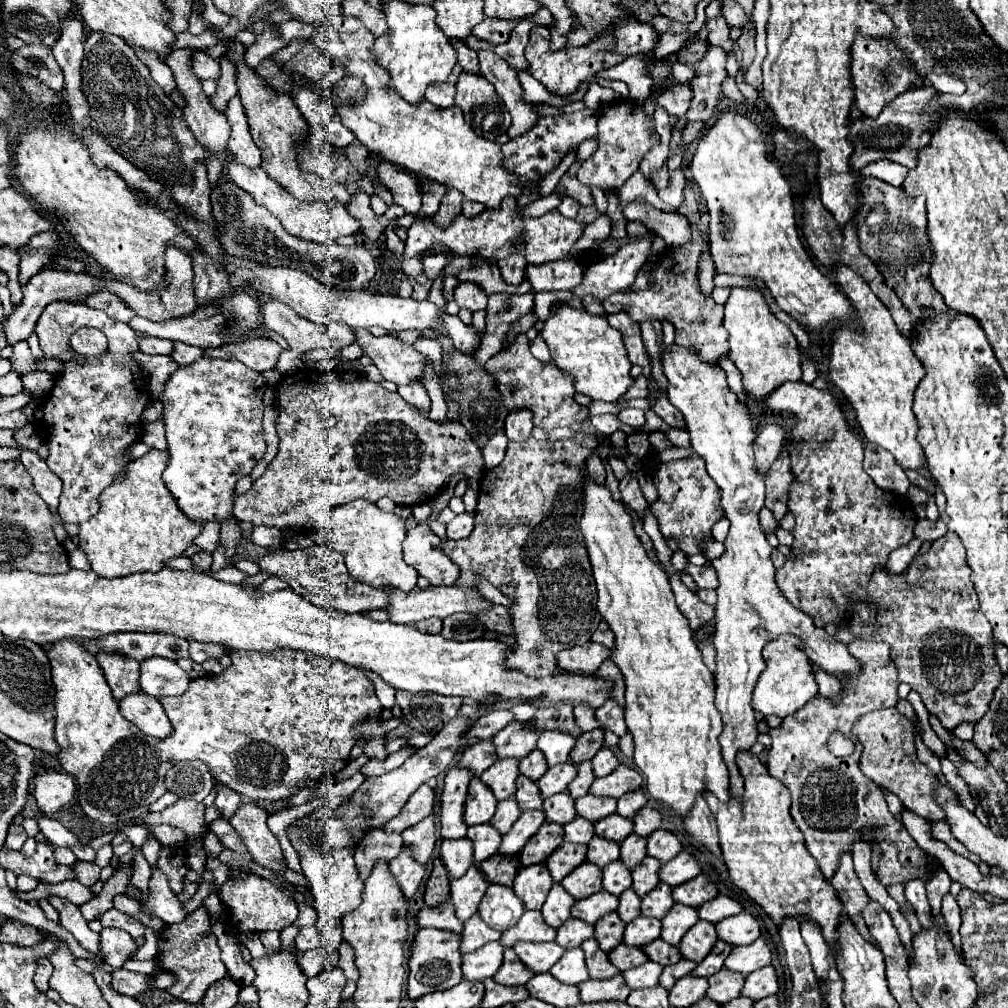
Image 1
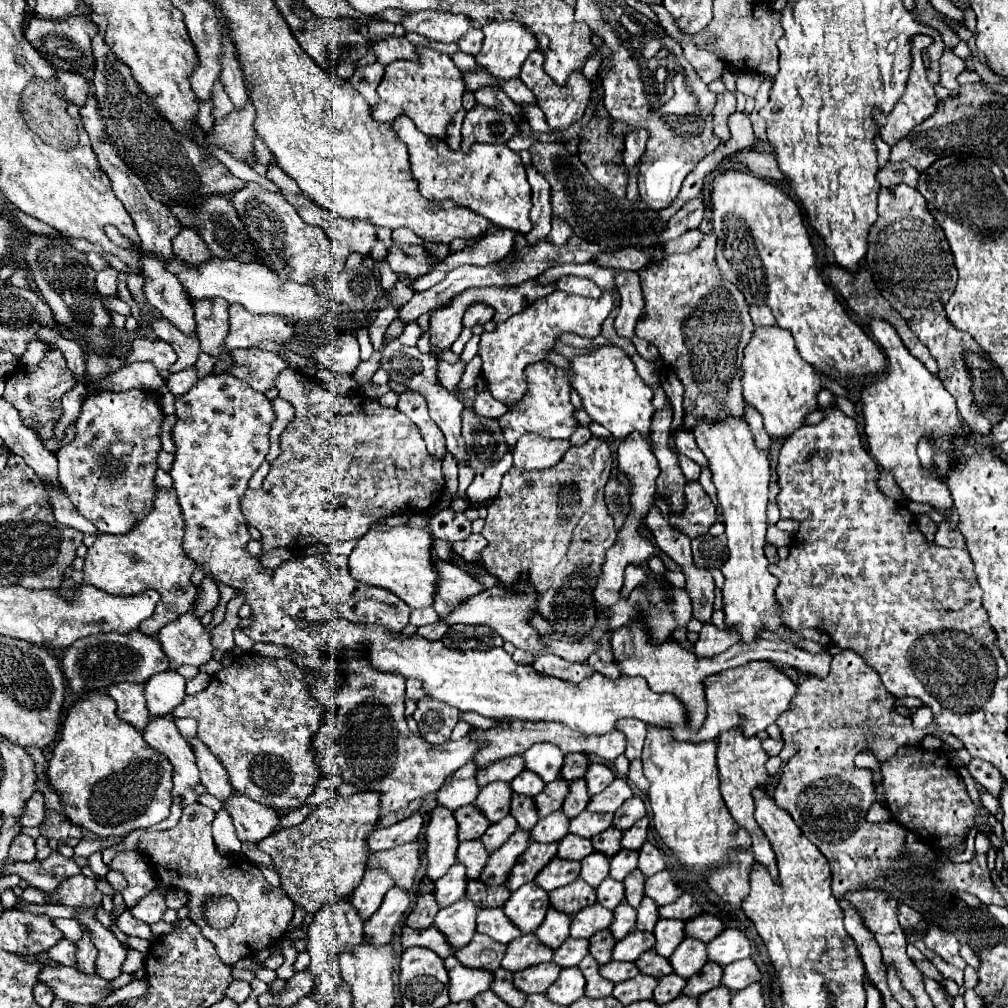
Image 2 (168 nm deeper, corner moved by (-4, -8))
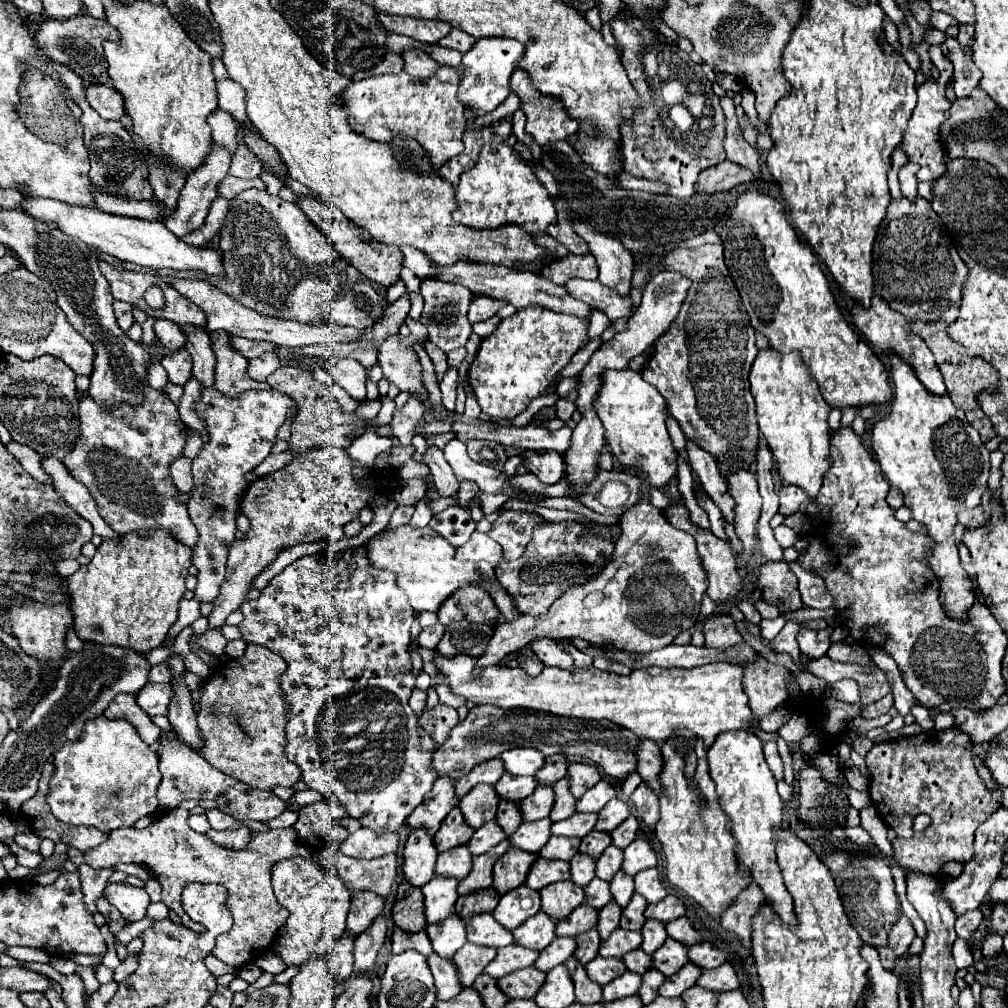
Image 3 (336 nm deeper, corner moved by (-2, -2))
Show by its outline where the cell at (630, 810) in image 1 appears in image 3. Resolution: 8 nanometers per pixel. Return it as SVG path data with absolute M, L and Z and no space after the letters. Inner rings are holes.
M612 798L598 814L598 822L596 822L596 830L600 832L612 832L620 822L624 822L630 816L630 808L626 802Z

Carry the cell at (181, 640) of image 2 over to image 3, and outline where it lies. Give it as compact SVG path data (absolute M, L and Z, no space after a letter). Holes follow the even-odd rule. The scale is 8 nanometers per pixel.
M166 662L154 666L148 674L148 684L168 684L172 678L170 678L170 670L166 666Z

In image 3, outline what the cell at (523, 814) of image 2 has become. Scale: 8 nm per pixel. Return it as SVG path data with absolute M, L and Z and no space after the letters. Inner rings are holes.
M502 800L498 806L498 814L496 814L496 824L504 830L506 836L512 836L514 830L520 826L522 816L518 812L518 804L516 802L508 802Z

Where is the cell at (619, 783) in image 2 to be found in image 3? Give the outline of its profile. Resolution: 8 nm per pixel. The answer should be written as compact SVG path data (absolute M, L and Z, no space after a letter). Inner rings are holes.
M600 780L578 800L576 812L600 812L614 796L616 796L616 790L612 788L612 784L606 780Z

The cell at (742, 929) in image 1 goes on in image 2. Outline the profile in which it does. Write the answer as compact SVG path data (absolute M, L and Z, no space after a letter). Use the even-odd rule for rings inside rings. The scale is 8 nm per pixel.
M726 928L720 936L708 942L708 958L720 966L744 960L752 954L752 942L740 928Z

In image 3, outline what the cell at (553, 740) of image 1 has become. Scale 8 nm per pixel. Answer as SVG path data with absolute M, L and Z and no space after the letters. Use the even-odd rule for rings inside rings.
M534 748L506 750L506 754L500 754L500 760L504 764L504 772L510 772L512 776L534 776L544 766L542 752Z

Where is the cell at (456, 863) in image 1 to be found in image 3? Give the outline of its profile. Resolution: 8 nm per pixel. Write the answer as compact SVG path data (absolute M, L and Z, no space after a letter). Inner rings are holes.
M432 878L422 886L424 908L426 908L426 926L438 924L454 912L454 902L458 900L456 892L458 880L454 878Z

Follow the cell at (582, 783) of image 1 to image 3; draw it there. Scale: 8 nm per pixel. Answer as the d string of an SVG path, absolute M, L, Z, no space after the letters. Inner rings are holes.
M562 778L552 786L552 790L554 790L554 806L550 812L550 820L558 822L572 816L576 812L576 798L568 790L568 780Z

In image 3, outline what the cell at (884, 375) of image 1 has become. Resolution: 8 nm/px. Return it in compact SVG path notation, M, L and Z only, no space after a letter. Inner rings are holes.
M890 354L892 362L892 382L894 382L894 398L890 402L890 414L876 422L872 430L872 450L878 458L878 464L886 476L886 480L892 486L898 486L904 496L904 506L912 510L912 518L922 524L922 530L934 540L934 552L926 558L930 564L930 570L940 582L940 602L942 610L946 610L946 616L954 620L966 620L970 606L976 602L974 582L966 574L966 570L960 566L958 548L954 540L954 526L958 524L956 514L962 510L972 510L980 506L982 494L988 488L988 476L990 476L990 452L982 444L978 432L966 422L960 408L952 404L948 396L934 396L926 392L922 382L918 382L914 370Z

